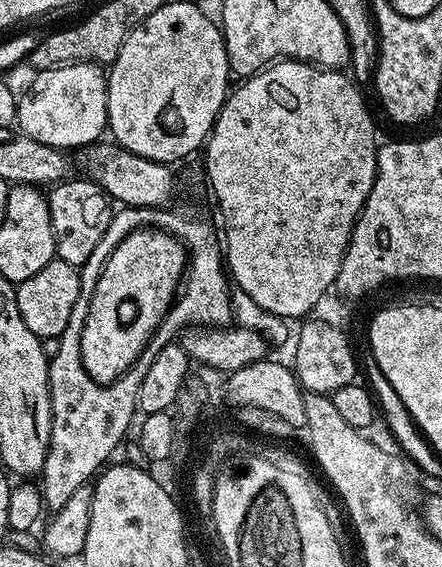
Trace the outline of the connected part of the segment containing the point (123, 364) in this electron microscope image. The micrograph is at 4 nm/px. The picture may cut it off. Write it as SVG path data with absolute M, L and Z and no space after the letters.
M137 228L119 243L99 275L83 323L80 356L92 380L110 384L132 367L175 302L186 272L187 248L164 231Z

